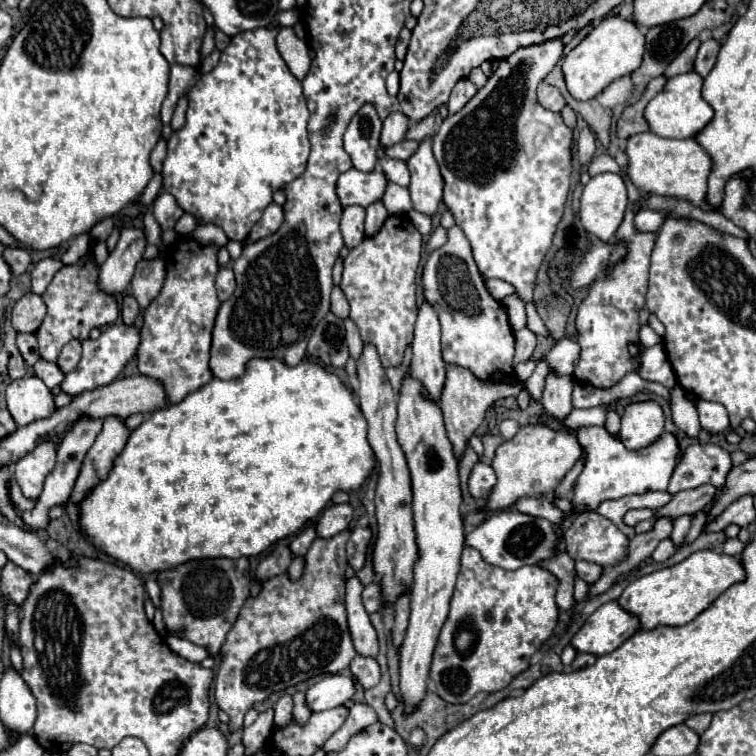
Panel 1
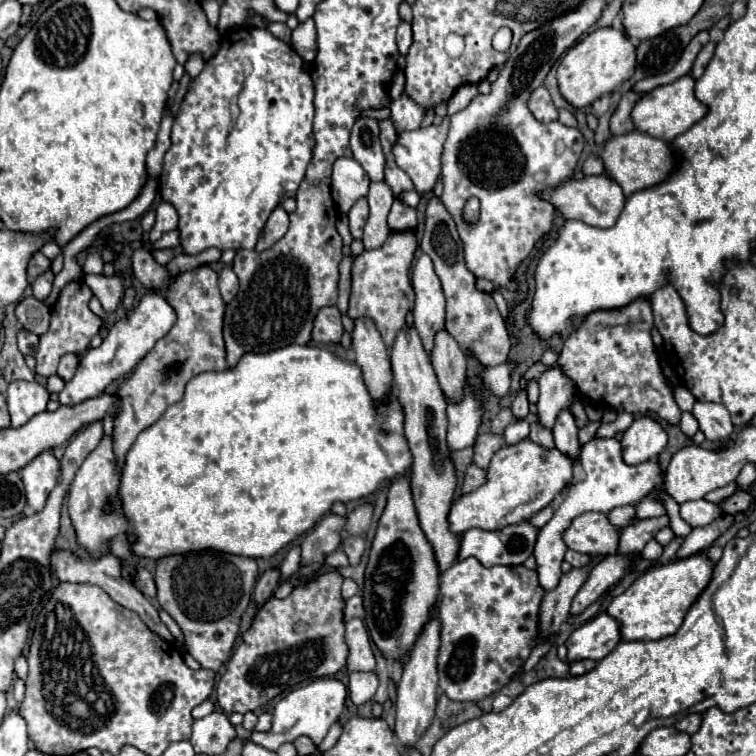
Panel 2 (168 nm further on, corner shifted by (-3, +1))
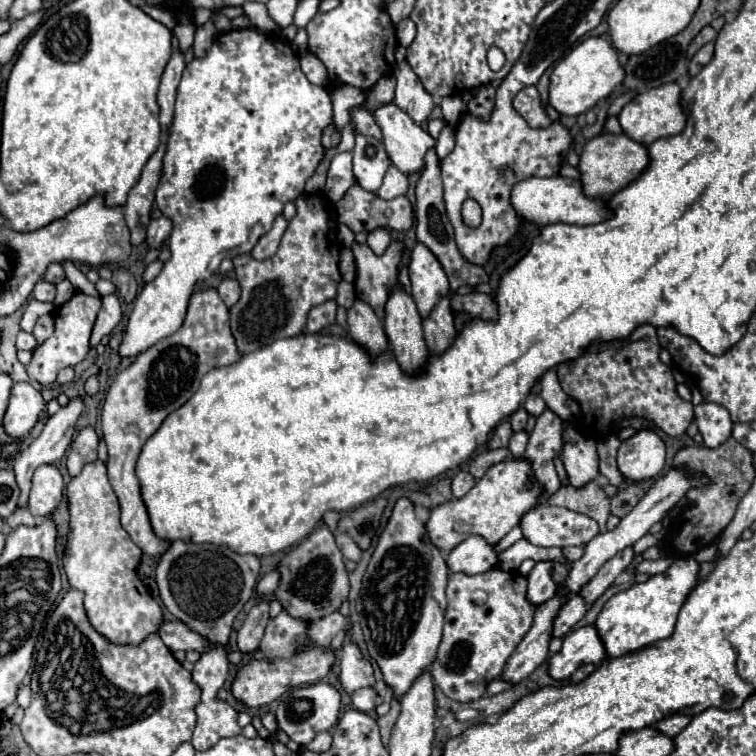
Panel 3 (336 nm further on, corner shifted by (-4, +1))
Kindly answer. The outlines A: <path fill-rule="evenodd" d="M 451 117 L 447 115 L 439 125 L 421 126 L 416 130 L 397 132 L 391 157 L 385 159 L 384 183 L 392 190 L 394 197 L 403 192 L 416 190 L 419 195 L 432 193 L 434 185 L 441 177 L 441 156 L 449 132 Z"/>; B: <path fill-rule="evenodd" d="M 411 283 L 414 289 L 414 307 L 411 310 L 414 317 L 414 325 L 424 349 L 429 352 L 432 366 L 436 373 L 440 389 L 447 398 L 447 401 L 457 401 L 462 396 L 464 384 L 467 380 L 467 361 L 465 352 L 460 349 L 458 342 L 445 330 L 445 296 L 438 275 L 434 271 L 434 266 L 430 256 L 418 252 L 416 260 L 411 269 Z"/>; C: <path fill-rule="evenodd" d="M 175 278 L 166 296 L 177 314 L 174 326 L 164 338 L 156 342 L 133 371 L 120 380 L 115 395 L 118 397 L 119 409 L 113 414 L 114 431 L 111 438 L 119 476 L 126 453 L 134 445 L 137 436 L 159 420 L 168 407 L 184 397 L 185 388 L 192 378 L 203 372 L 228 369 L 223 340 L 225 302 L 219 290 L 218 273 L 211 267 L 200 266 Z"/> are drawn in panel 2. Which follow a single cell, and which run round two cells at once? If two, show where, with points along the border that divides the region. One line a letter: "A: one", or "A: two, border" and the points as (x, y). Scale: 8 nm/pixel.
A: two, border (392, 156), (395, 163), (407, 175), (415, 188)
B: two, border (444, 329), (440, 329), (433, 336), (433, 346), (429, 353)
C: one

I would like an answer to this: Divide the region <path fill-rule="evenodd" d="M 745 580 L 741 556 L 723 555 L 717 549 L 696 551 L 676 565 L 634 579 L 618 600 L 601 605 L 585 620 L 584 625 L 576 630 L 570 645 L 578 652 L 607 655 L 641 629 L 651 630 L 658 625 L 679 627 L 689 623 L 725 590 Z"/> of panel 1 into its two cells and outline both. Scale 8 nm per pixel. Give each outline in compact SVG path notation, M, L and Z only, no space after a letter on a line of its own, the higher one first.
M719 550L696 551L684 561L633 580L619 596L622 609L639 617L641 629L658 625L679 627L695 619L732 585L743 583L746 571L741 556L723 555Z
M618 600L608 601L597 608L576 630L570 645L578 652L602 656L615 651L629 637L641 630L639 617L622 609Z

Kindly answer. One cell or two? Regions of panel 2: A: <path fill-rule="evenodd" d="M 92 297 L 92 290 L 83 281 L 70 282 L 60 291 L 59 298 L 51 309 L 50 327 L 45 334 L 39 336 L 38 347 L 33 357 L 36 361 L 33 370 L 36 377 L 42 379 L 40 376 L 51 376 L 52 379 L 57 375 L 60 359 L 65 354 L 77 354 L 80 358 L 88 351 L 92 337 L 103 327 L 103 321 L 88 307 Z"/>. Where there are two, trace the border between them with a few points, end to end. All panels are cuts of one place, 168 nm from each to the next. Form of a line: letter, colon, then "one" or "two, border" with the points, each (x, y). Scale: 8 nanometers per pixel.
A: one

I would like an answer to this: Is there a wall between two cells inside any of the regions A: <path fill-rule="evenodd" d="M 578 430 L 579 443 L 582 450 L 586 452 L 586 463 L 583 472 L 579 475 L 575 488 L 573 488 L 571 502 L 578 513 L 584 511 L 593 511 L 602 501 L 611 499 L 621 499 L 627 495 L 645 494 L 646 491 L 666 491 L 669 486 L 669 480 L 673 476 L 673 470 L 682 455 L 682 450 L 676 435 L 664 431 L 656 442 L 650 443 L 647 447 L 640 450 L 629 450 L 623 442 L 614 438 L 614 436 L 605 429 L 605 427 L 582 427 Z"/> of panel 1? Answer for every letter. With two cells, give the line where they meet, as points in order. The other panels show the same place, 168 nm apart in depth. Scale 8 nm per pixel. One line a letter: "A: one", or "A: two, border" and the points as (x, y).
A: one

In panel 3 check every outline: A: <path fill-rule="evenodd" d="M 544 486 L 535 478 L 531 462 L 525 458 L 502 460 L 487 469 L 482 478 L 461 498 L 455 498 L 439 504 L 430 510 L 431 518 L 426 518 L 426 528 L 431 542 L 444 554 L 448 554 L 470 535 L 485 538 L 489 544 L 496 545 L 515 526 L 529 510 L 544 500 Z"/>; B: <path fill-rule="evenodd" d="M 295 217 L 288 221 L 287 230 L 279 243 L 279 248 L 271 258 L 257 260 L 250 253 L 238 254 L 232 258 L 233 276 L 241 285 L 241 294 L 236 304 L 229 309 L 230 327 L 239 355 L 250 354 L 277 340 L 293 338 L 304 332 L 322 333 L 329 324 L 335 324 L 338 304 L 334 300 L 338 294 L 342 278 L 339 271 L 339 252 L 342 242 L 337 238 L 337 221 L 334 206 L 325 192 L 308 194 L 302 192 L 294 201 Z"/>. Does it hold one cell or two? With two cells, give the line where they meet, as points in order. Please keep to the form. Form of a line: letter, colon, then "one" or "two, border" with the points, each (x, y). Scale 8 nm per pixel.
A: one
B: two, border (333, 299), (327, 299), (319, 303), (308, 313), (305, 331)

